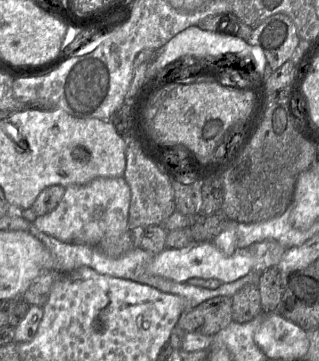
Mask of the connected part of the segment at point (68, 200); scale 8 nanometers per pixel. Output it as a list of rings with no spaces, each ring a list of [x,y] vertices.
[[[99,177],[90,183],[64,188],[59,204],[49,213],[36,216],[35,228],[61,242],[90,246],[117,246],[130,238],[130,190],[123,177]]]

